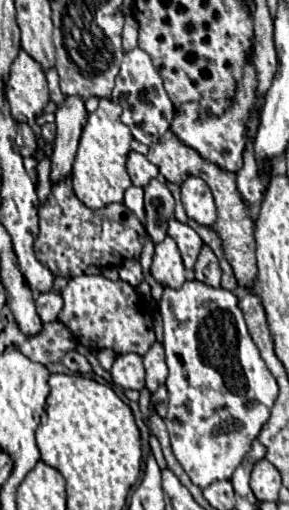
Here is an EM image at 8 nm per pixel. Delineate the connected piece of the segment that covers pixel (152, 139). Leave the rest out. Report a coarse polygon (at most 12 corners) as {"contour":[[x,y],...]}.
{"contour":[[124,53],[112,101],[144,145],[170,129],[174,105],[150,55]]}

